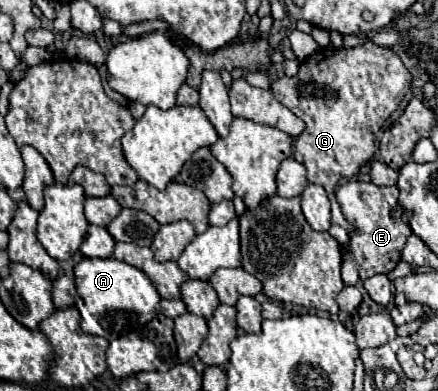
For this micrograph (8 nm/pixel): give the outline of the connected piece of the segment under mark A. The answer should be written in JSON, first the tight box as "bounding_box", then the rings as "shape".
{"bounding_box":[74,258,160,338],"shape":[[[82,258],[74,266],[78,296],[110,338],[126,336],[148,324],[160,312],[160,294],[146,274],[116,258]]]}

